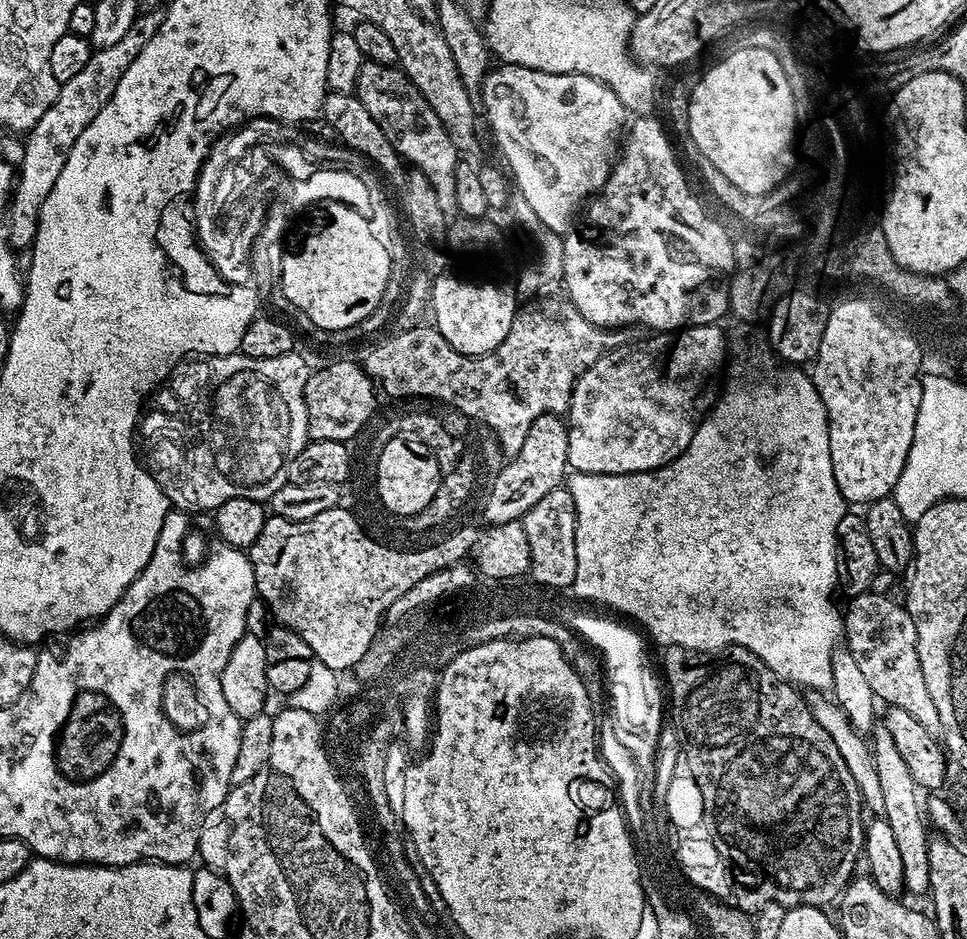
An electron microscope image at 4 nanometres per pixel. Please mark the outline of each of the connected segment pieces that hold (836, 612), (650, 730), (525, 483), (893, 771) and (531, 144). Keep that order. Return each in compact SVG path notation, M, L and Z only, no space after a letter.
M763 339L752 341L748 340L744 344L745 352L737 358L732 364L732 377L728 380L728 385L724 388L724 393L720 396L720 401L713 406L700 421L700 425L696 427L694 438L690 438L690 446L686 446L686 450L682 450L682 454L678 454L678 458L674 458L666 466L655 468L649 472L631 472L630 474L586 474L585 472L572 472L567 477L566 487L570 498L574 498L574 514L576 515L576 529L574 530L574 550L578 550L578 570L574 574L574 582L572 583L570 592L580 600L593 600L596 604L605 604L608 608L617 608L616 612L623 614L630 608L734 608L736 612L732 612L732 620L738 618L738 614L744 614L744 622L748 622L748 632L750 638L754 638L755 656L766 663L770 669L775 672L782 680L787 680L793 686L799 686L801 689L812 688L808 690L828 690L832 687L832 659L834 654L841 647L844 640L844 613L841 605L836 605L832 601L832 595L838 592L838 562L836 561L836 531L838 530L838 522L842 522L846 511L846 501L844 496L838 490L838 482L834 482L834 462L830 462L830 430L828 429L828 415L826 414L826 406L822 402L822 398L818 394L818 390L814 386L811 375L803 367L793 366L781 362L776 353Z
M562 604L556 612L556 618L563 625L568 626L587 645L594 647L600 655L604 671L604 680L608 689L610 702L613 702L612 723L618 742L629 750L639 766L642 774L639 786L639 805L646 812L651 811L654 802L654 782L648 777L660 742L662 730L662 698L663 689L658 686L657 680L650 676L646 679L644 668L644 642L637 629L630 629L624 624L608 620L592 614L576 614L575 608L570 604Z
M532 432L526 434L519 454L511 457L506 466L501 465L494 480L482 516L489 525L523 519L530 506L544 498L552 489L563 485L568 474L568 432Z
M883 726L877 727L871 733L870 747L874 766L878 766L878 783L882 785L884 806L882 819L890 822L890 831L894 834L902 857L902 878L905 889L909 893L912 891L916 896L925 895L930 886L930 854L928 853L930 828L926 823L925 813L922 811L921 793L910 774L910 769L906 767L902 754L894 747L894 741L890 738L890 730L886 730Z
M506 63L496 67L484 78L482 112L488 115L492 136L508 163L506 168L514 181L515 191L520 191L519 199L529 203L538 214L542 226L559 234L570 232L576 211L578 216L585 201L595 196L608 181L608 173L616 162L626 132L626 110L608 84L586 74L550 74Z

